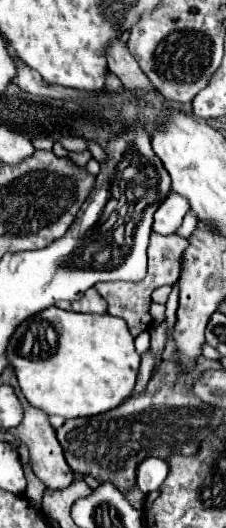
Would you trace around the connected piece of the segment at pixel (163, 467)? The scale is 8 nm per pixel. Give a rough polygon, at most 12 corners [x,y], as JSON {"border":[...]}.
{"border":[[147,458],[137,468],[137,486],[149,494],[169,474],[165,460]]}

